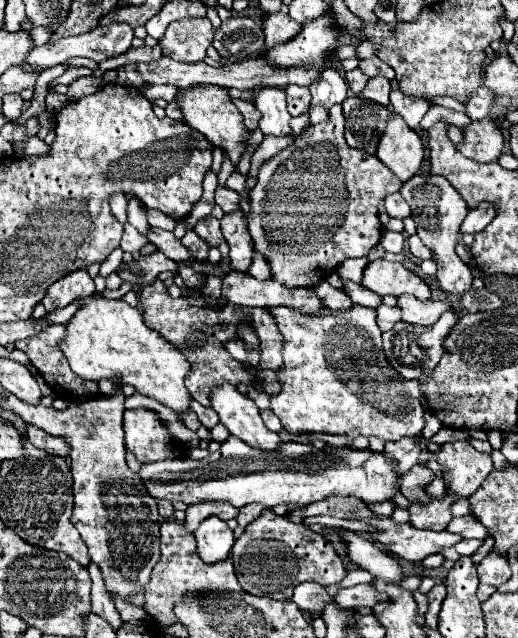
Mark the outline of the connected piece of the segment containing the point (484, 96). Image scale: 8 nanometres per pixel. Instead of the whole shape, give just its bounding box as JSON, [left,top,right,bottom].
[465,86,495,120]

